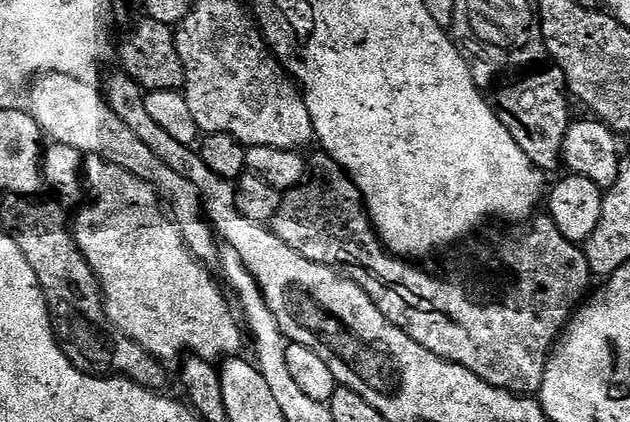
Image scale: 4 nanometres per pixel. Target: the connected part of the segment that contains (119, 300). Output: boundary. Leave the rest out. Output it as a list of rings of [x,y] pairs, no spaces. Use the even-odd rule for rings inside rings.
[[[88,156],[83,159],[82,178],[88,181],[88,190],[93,194],[92,203],[89,206],[84,206],[76,214],[76,223],[71,223],[71,239],[76,243],[77,249],[80,250],[84,259],[88,262],[93,273],[96,274],[96,279],[100,284],[100,293],[104,302],[104,314],[109,322],[126,335],[130,340],[134,340],[134,344],[138,344],[149,356],[159,360],[161,363],[175,363],[177,359],[184,355],[192,355],[198,358],[206,358],[209,360],[227,360],[233,356],[239,355],[240,350],[240,334],[242,338],[242,328],[232,316],[231,310],[228,308],[228,302],[223,298],[221,292],[216,288],[215,282],[203,270],[198,259],[188,250],[187,244],[183,240],[177,230],[177,225],[171,217],[159,214],[160,202],[157,191],[144,183],[138,176],[131,175],[130,172],[124,171],[120,167],[116,167],[112,163],[108,163],[105,159]]]

